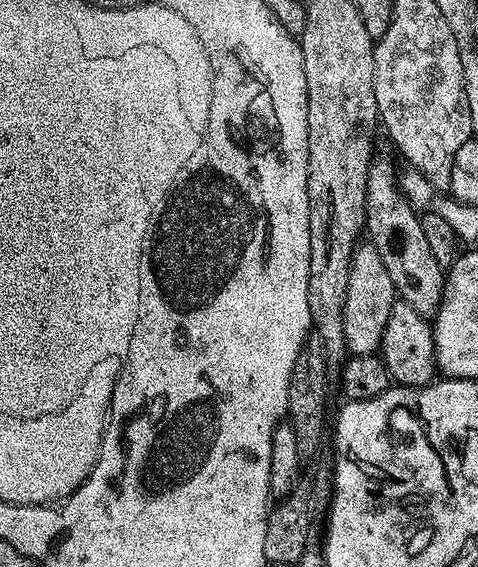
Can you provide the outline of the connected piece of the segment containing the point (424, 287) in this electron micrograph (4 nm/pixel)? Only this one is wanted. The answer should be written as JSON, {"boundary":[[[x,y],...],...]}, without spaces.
{"boundary":[[[373,161],[368,170],[364,216],[367,237],[372,246],[378,248],[378,256],[382,256],[386,272],[390,272],[390,280],[394,284],[399,301],[410,304],[410,308],[414,308],[414,312],[418,312],[423,318],[435,319],[442,305],[446,271],[434,260],[422,230],[421,215],[413,211],[404,199],[396,174],[393,174],[391,166],[386,162]]]}

